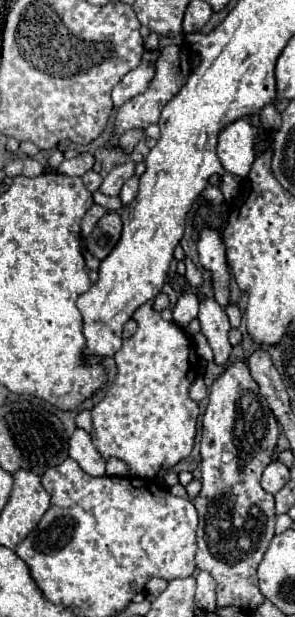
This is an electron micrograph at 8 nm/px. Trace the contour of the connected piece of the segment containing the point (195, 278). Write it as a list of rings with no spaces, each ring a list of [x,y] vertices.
[[[185,257],[183,260],[186,266],[185,279],[194,288],[199,290],[203,284],[203,276],[200,269],[193,263],[193,261]]]

